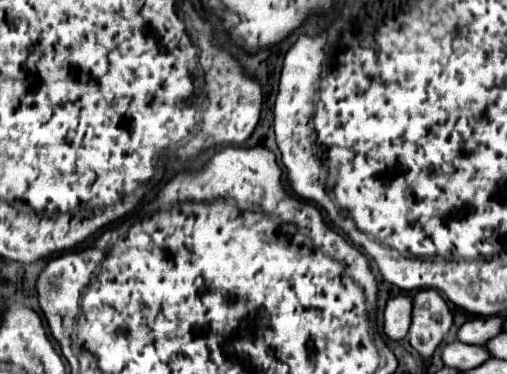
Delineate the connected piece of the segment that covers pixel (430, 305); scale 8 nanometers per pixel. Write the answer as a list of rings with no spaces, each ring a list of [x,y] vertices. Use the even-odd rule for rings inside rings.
[[[424,289],[412,297],[412,325],[408,331],[408,339],[422,357],[432,357],[434,349],[442,341],[442,335],[450,327],[452,313],[438,291]]]

